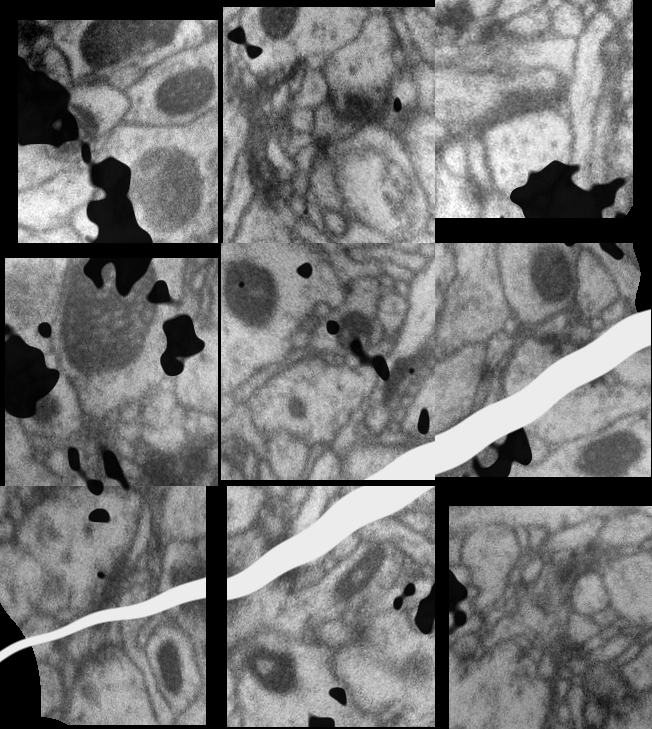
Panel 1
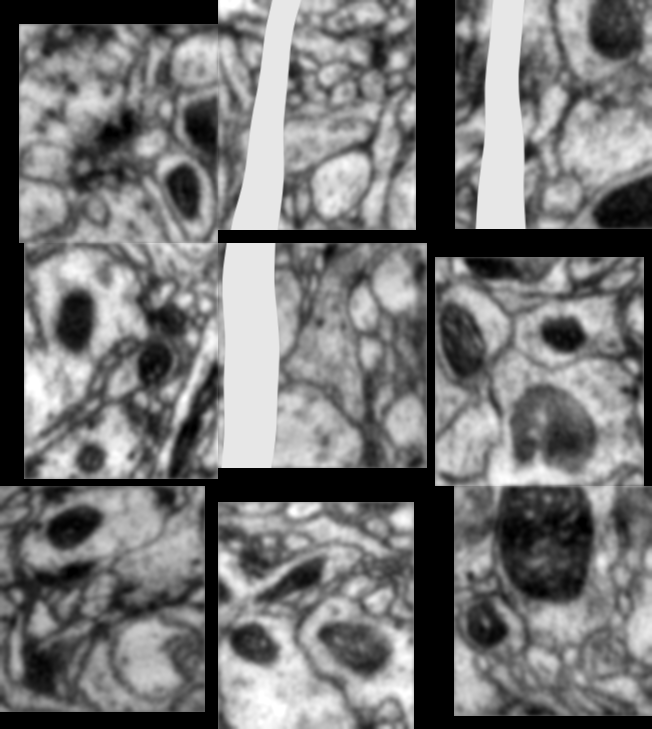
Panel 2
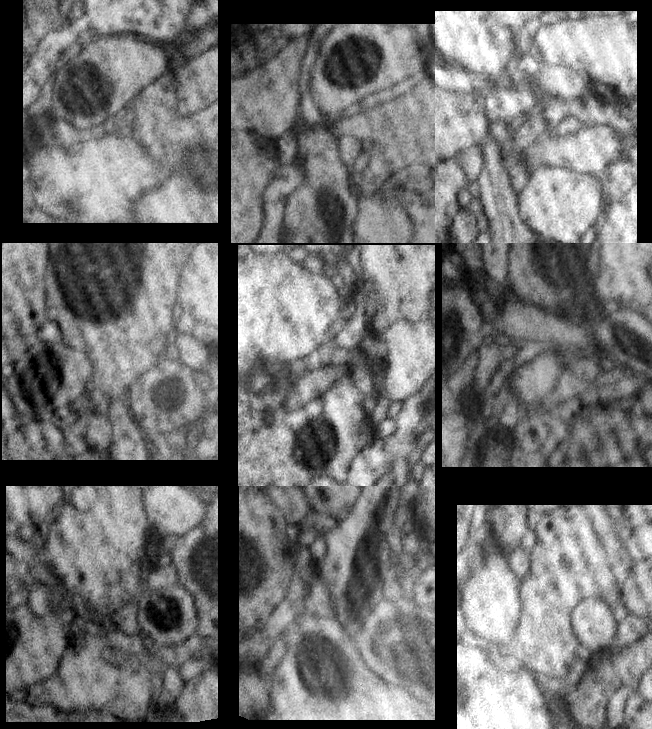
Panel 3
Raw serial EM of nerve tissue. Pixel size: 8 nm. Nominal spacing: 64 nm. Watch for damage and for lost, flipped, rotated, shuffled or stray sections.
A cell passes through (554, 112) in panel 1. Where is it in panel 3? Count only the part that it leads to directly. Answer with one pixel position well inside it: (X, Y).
(562, 205)

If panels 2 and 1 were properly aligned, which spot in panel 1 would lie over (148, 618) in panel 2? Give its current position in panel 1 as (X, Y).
(356, 142)

